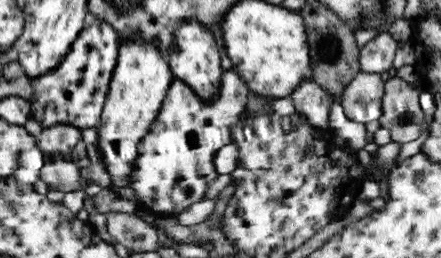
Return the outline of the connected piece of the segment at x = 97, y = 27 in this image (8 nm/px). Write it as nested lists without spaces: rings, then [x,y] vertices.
[[[88,18],[85,27],[70,44],[70,50],[56,68],[36,78],[28,77],[28,85],[32,89],[32,96],[29,98],[31,119],[36,120],[42,129],[56,124],[70,124],[81,130],[99,125],[117,63],[118,47],[118,32],[108,21]]]

